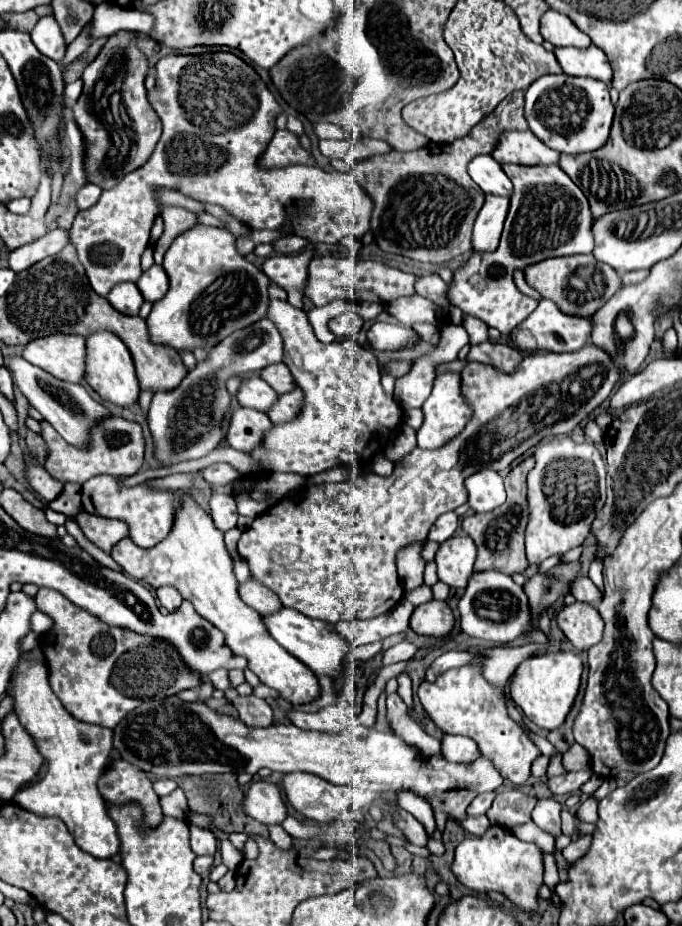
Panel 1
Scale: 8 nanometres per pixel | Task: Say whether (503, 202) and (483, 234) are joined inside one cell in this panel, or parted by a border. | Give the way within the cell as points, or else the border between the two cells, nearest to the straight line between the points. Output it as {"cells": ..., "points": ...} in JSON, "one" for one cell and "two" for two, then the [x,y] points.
{"cells":"one","points":[[500,211]]}

